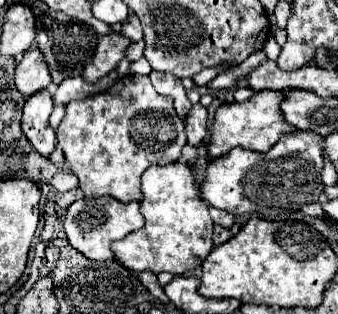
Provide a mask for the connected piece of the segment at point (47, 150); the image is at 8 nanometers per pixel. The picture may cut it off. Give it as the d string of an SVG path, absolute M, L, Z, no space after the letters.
M46 89L30 95L24 105L24 117L22 117L22 131L28 137L28 141L36 147L36 151L44 157L48 157L56 145L54 129L50 127L50 113L52 113L52 97Z

